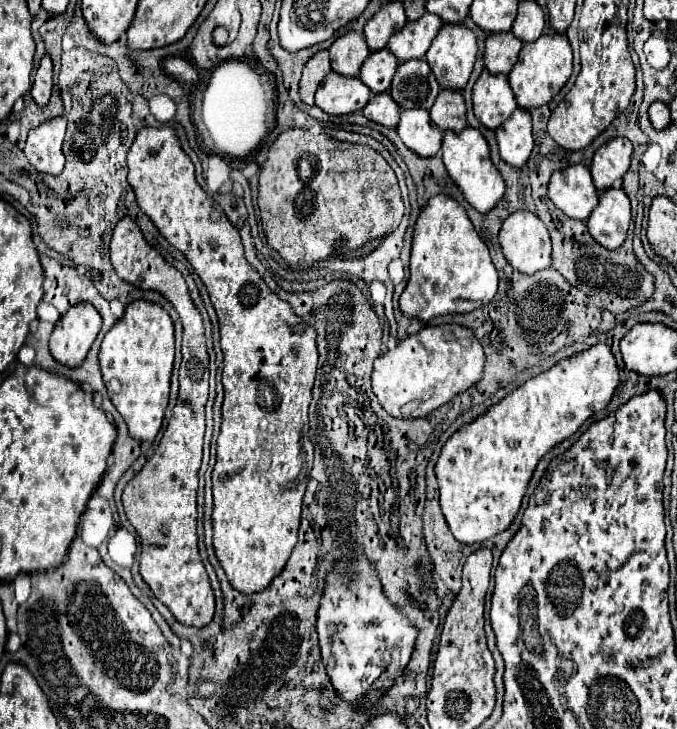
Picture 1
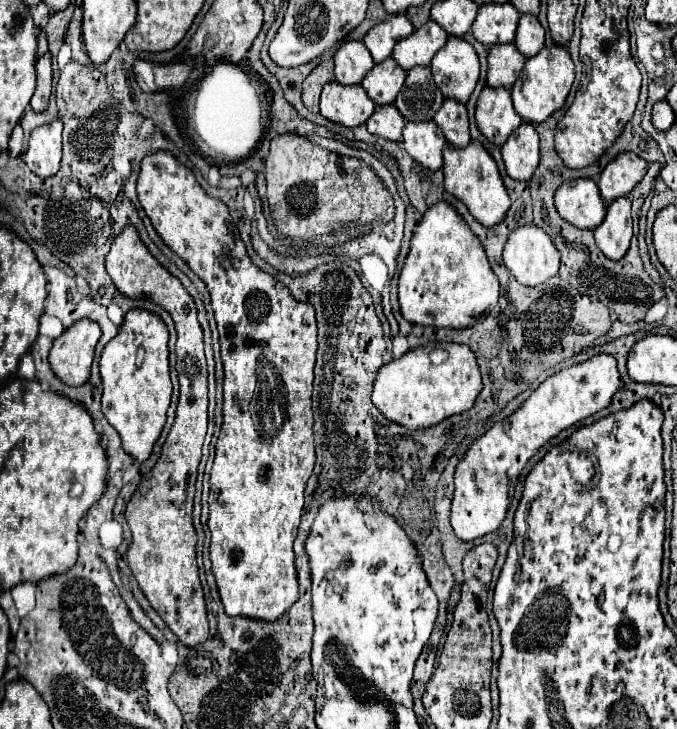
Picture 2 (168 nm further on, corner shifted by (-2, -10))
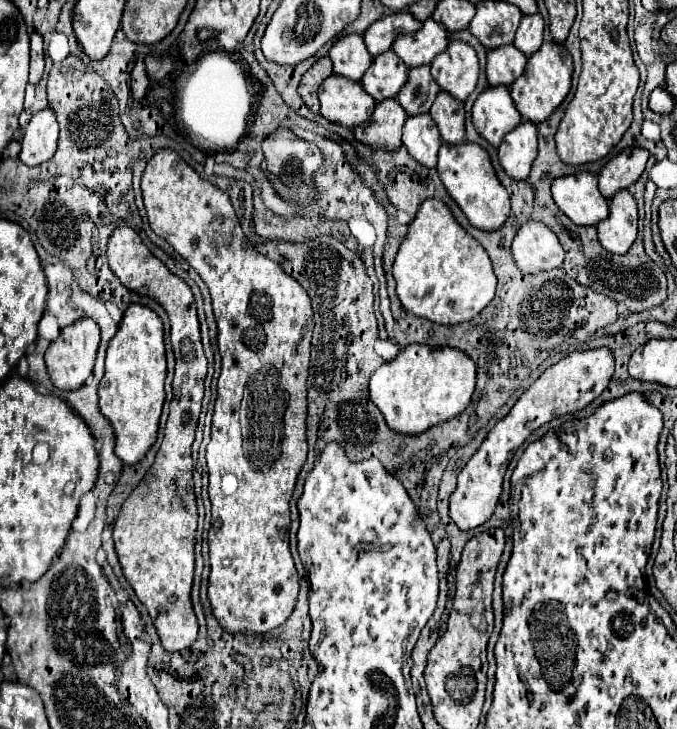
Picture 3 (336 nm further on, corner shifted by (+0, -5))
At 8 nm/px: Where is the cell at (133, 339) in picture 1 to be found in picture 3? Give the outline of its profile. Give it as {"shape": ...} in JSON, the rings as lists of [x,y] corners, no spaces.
{"shape":[[[130,305],[124,311],[118,333],[106,349],[106,373],[100,381],[100,411],[112,423],[116,433],[116,455],[126,463],[138,463],[152,447],[158,435],[158,421],[164,405],[166,357],[164,357],[164,329],[160,317],[144,307]]]}

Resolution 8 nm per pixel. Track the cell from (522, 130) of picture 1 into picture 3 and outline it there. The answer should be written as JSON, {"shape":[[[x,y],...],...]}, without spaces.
{"shape":[[[522,121],[514,127],[498,147],[498,159],[506,175],[512,179],[526,179],[536,159],[536,125]]]}

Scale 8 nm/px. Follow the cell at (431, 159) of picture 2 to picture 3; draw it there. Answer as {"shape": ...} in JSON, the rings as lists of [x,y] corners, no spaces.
{"shape":[[[428,113],[406,119],[402,143],[406,145],[406,149],[418,163],[422,163],[426,167],[436,167],[438,149],[440,149],[442,141],[440,141],[438,127]]]}

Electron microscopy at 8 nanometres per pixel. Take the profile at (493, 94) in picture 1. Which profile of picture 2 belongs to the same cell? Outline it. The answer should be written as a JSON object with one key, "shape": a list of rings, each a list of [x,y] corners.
{"shape":[[[484,88],[476,102],[478,130],[496,146],[502,146],[508,136],[522,124],[522,118],[512,106],[506,88]]]}

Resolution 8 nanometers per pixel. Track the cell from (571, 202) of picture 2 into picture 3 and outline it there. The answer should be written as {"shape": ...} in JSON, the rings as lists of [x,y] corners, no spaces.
{"shape":[[[586,171],[558,177],[552,183],[552,197],[560,211],[576,225],[596,225],[608,215],[608,199],[602,199],[596,175]]]}

